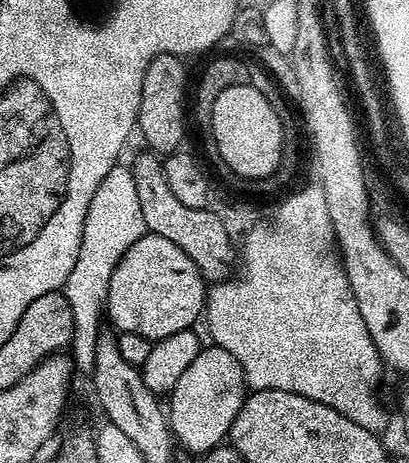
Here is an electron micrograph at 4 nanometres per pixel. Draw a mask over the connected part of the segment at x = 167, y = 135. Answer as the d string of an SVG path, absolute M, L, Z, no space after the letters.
M159 53L153 59L153 63L149 63L149 67L145 71L145 79L141 83L141 103L139 104L139 119L137 122L138 132L143 132L143 137L147 140L146 148L154 151L159 155L174 153L180 148L179 145L183 141L183 136L187 133L187 117L189 121L189 109L183 104L188 104L189 89L187 93L187 69L184 58L175 57L171 53Z

